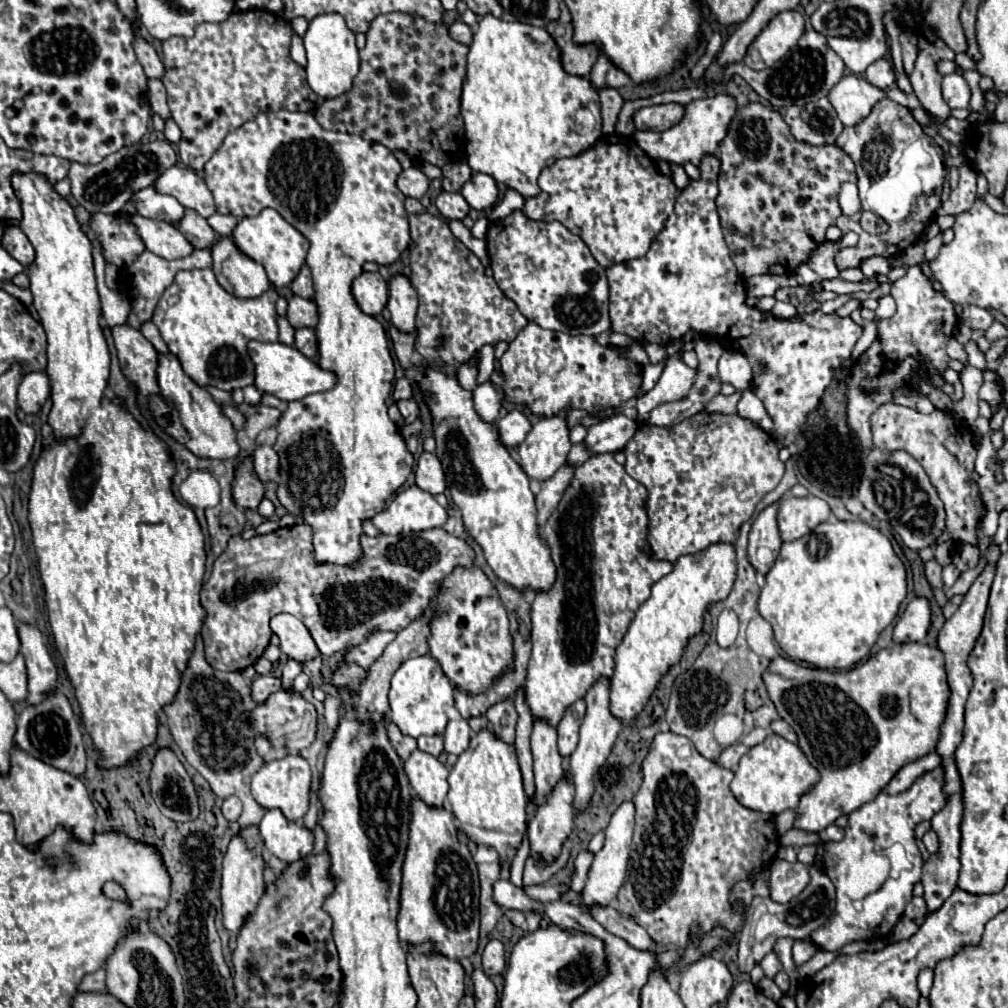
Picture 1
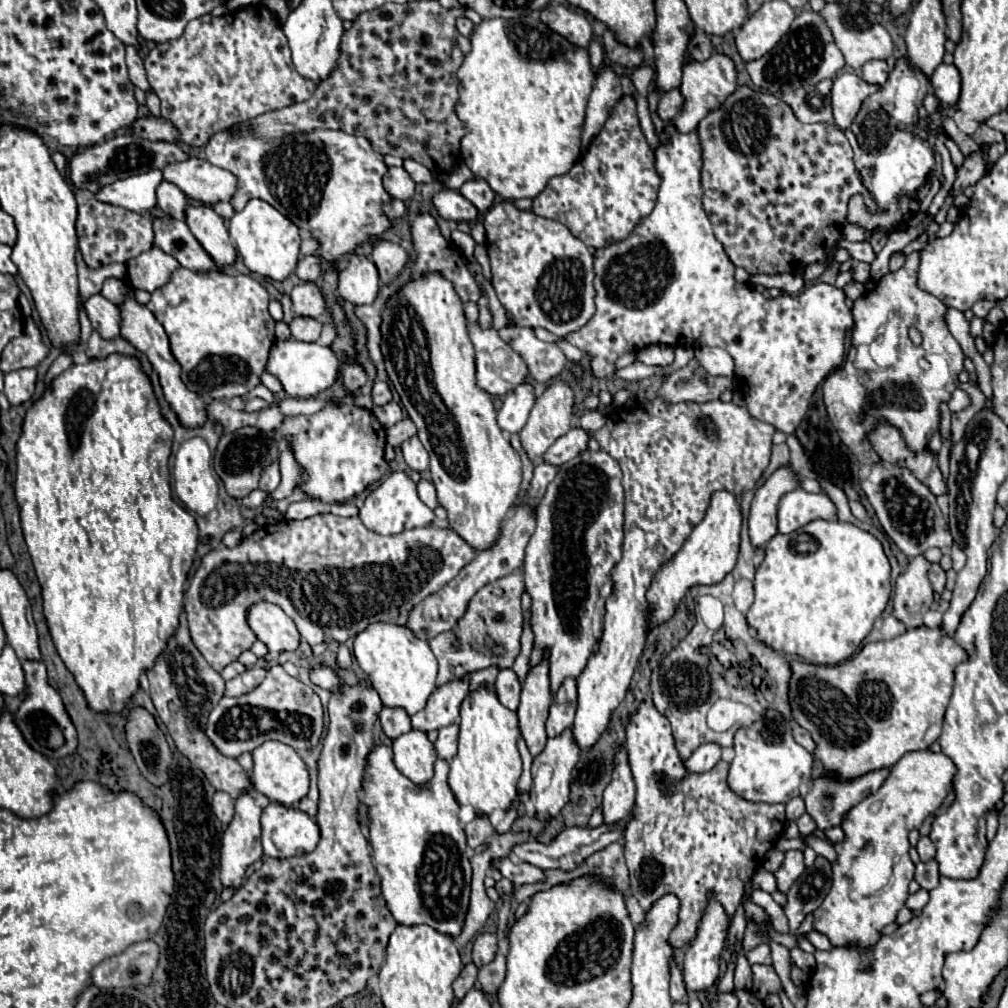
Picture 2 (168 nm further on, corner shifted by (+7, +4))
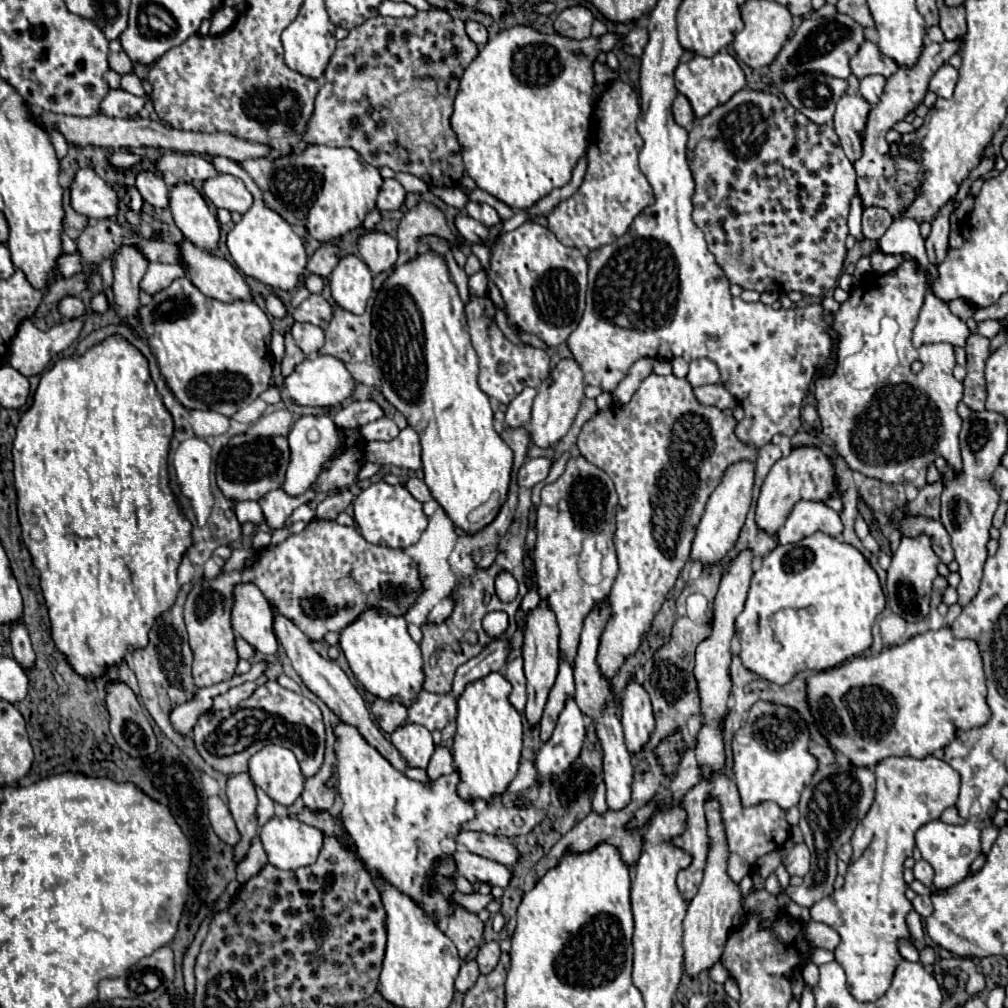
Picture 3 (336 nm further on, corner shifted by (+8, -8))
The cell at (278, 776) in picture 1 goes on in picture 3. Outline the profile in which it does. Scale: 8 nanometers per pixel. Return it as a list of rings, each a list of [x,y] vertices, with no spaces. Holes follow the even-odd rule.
[[[268,744],[250,758],[250,774],[274,802],[292,806],[304,790],[304,776],[292,750]]]

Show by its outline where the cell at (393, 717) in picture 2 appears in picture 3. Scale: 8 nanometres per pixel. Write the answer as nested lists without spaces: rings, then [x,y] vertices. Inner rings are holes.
[[[374,698],[370,710],[376,716],[380,730],[386,734],[392,734],[392,730],[396,730],[398,726],[404,726],[408,722],[408,714],[406,714],[404,704],[396,702],[396,700]]]

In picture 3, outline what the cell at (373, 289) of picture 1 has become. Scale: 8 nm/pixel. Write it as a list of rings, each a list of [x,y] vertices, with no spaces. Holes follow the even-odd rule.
[[[354,254],[340,258],[338,266],[330,274],[332,298],[338,306],[352,314],[362,314],[366,300],[372,292],[372,272],[370,268]]]

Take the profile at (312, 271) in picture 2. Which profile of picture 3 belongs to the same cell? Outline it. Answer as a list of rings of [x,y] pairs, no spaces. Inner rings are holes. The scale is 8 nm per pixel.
[[[324,242],[308,260],[308,270],[318,276],[330,276],[330,272],[338,264],[338,252],[340,248],[332,242]]]

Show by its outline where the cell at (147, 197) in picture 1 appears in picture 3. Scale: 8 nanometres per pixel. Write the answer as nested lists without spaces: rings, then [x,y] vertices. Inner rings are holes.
[[[78,170],[70,184],[70,206],[86,218],[110,218],[118,212],[116,190],[94,170]]]

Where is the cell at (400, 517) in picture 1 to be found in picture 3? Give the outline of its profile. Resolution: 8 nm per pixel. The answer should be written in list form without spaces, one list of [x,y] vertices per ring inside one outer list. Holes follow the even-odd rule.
[[[374,482],[364,488],[352,502],[354,520],[360,528],[360,534],[370,544],[380,544],[388,548],[408,548],[416,544],[422,532],[428,526],[428,518],[422,510],[422,502],[418,502],[404,486],[390,486],[384,482]]]

